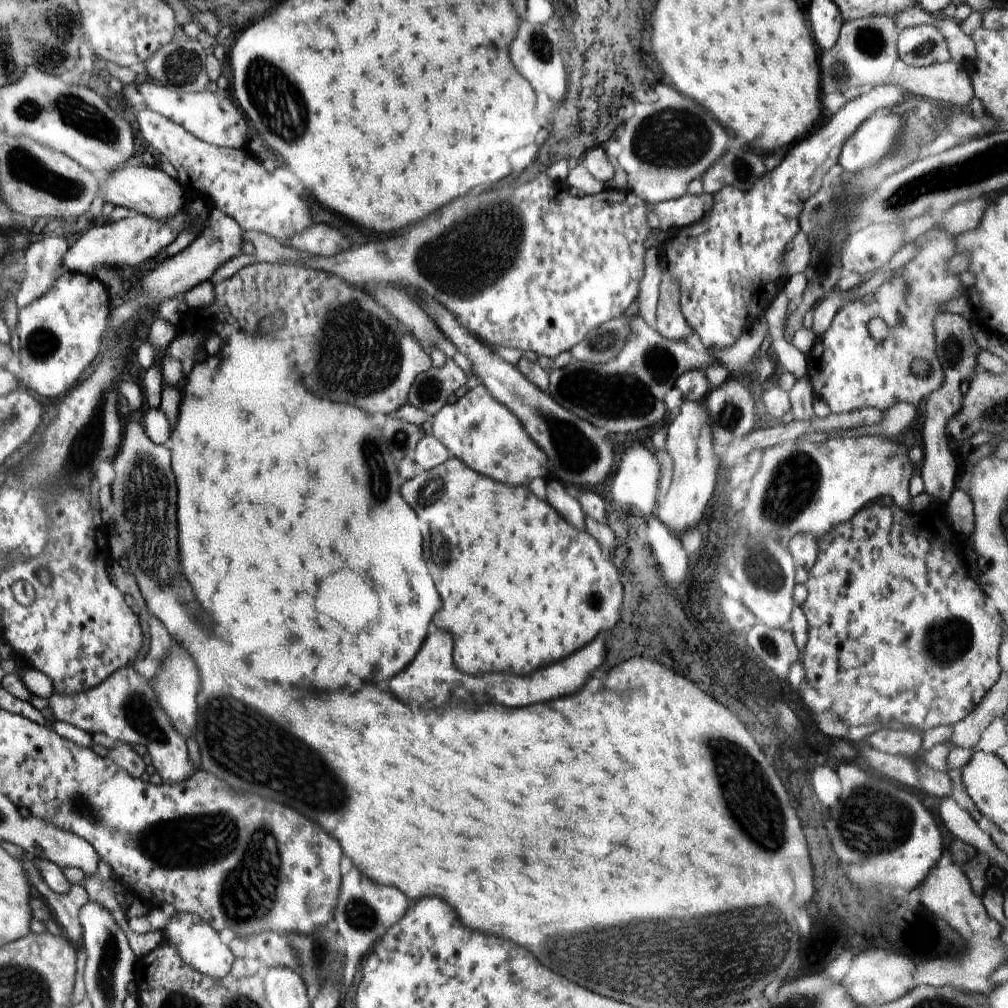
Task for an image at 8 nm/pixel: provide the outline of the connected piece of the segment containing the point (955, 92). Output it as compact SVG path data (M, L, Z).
M886 15L860 17L846 21L841 26L837 43L829 51L820 54L820 70L822 70L822 90L824 92L840 92L843 94L848 88L874 88L882 85L898 85L904 91L912 92L929 100L948 102L954 109L970 109L975 106L975 94L971 77L965 73L961 64L950 60L947 63L928 65L927 67L913 67L899 59L897 53L897 33L894 20Z

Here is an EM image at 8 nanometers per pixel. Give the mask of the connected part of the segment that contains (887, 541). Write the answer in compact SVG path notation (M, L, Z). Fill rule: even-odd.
M872 502L856 512L852 520L839 524L826 535L821 536L817 561L809 570L808 579L805 582L807 597L801 604L809 624L806 649L804 654L800 653L808 688L799 694L814 714L820 714L824 710L834 710L850 726L868 724L868 726L874 726L876 730L890 720L900 722L906 728L918 730L926 729L930 723L952 726L970 714L1000 678L1002 672L998 655L1003 632L1001 631L1000 612L992 612L992 580L980 580L980 588L978 588L978 582L968 574L966 566L962 566L963 557L960 562L960 558L956 556L956 547L949 546L945 549L936 538L934 540L920 538L920 534L924 536L924 532L920 530L918 521L920 521L919 515L902 509L898 504L884 507ZM974 592L976 592L976 596L980 594L978 602L974 602L974 598L976 598ZM936 614L942 618L940 622L936 622Z

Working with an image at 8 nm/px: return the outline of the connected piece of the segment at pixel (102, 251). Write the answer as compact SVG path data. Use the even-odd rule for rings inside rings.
M183 210L168 221L159 221L154 217L136 212L132 212L120 221L112 220L110 223L103 221L102 224L85 232L69 247L68 252L62 257L61 270L92 275L97 267L136 266L163 252L186 225L189 225L189 217Z

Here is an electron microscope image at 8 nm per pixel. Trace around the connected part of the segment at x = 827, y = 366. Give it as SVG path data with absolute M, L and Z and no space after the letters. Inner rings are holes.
M931 228L926 232L927 240L924 241L920 248L917 249L916 256L913 256L913 259L905 266L904 272L902 275L898 275L896 278L890 280L889 282L884 283L880 286L874 295L874 300L870 304L865 304L862 299L852 300L850 303L844 305L841 309L838 309L830 327L824 332L824 334L816 338L816 342L812 347L812 350L808 354L808 366L806 378L809 380L809 383L812 387L812 392L816 397L820 398L826 403L826 406L830 408L832 413L837 415L842 413L849 413L852 411L857 411L866 407L872 407L880 409L881 411L888 410L891 406L901 402L909 402L915 404L916 408L919 407L919 403L932 392L935 391L940 385L943 384L943 368L941 367L939 358L935 352L935 332L933 329L933 320L942 312L938 308L938 303L948 302L952 298L958 298L962 294L965 294L966 290L959 282L959 276L952 276L946 274L946 262L956 253L955 252L955 240L956 238L953 235L948 235L947 233L940 233L936 228ZM872 318L882 318L888 326L888 334L883 340L876 340L872 337L870 330L868 329L868 322ZM917 359L922 359L927 362L927 373L925 375L915 375L910 367L912 363Z

